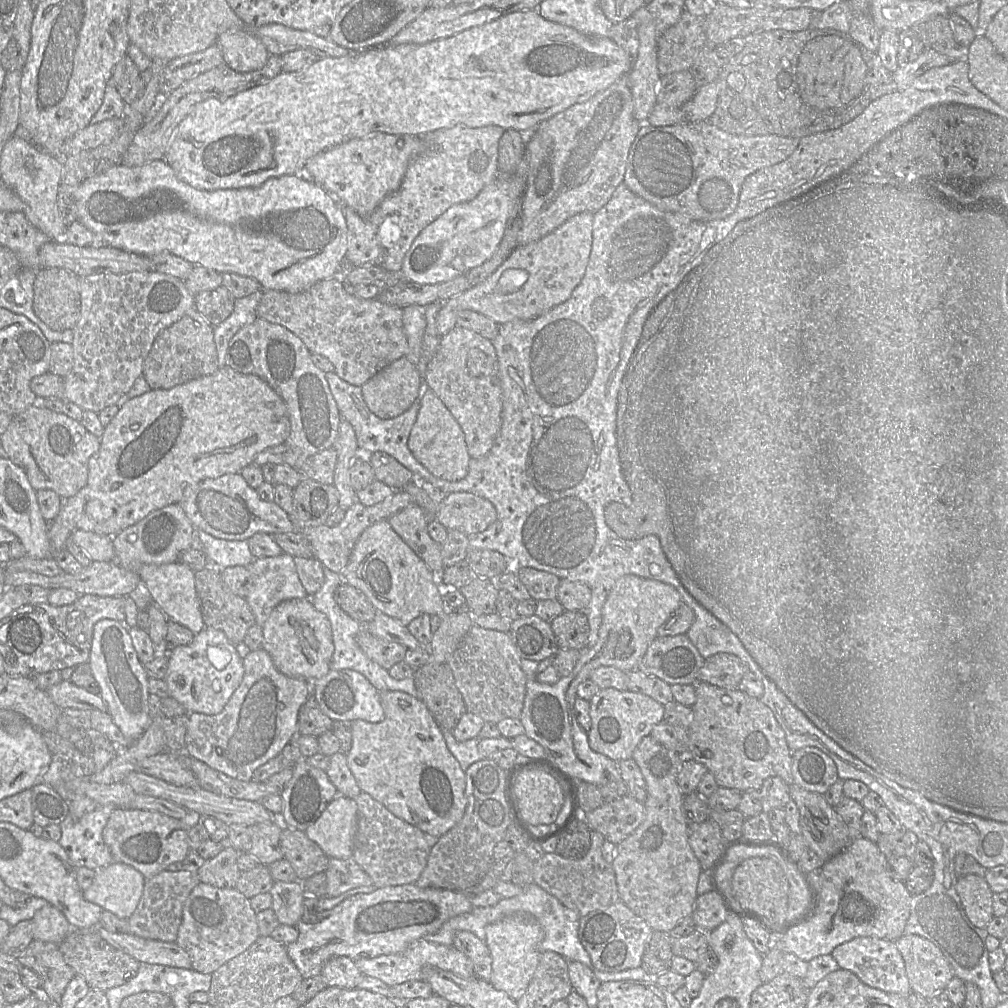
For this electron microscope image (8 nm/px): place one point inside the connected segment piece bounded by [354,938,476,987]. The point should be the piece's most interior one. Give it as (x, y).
(393, 969)

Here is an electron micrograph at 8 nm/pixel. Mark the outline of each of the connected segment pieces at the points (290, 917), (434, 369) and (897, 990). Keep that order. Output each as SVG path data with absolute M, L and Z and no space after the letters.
M275 881L269 892L272 896L272 909L280 924L296 926L306 912L302 883Z
M452 328L440 338L438 348L422 374L422 384L459 424L471 458L487 455L502 424L502 386L492 341L466 328Z
M856 937L835 947L831 955L840 968L851 971L867 986L904 997L912 992L903 958L894 941L876 937Z

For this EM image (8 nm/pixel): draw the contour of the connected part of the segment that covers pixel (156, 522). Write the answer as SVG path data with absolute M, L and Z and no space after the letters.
M170 504L155 510L112 537L115 556L112 562L121 568L137 572L145 564L169 564L178 561L179 554L194 547L195 527L180 504Z

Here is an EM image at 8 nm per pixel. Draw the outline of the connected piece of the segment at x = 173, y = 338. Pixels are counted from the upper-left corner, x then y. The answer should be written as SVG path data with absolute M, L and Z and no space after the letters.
M196 309L189 310L178 321L162 330L155 338L142 367L142 376L150 389L169 390L215 373L219 367L213 330L214 327Z

